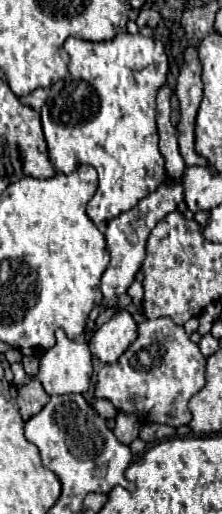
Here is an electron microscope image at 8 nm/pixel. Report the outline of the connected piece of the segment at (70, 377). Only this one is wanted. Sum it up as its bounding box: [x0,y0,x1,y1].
[38,329,92,395]

